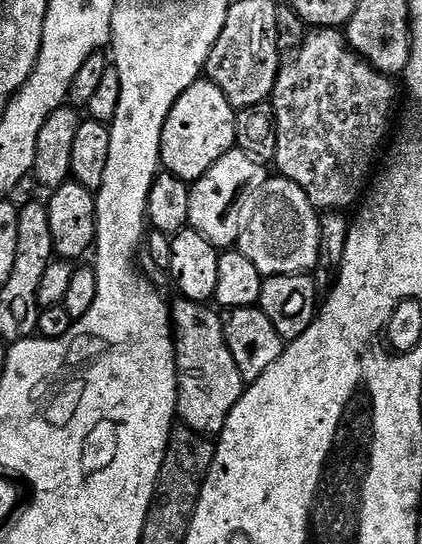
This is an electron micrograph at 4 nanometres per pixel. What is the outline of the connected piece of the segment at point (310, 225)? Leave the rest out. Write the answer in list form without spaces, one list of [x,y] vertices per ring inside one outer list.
[[[266,178],[265,184],[256,196],[257,208],[253,216],[248,216],[242,226],[241,235],[235,247],[259,269],[262,277],[267,275],[304,275],[312,272],[319,257],[319,218],[318,208],[290,179]]]

